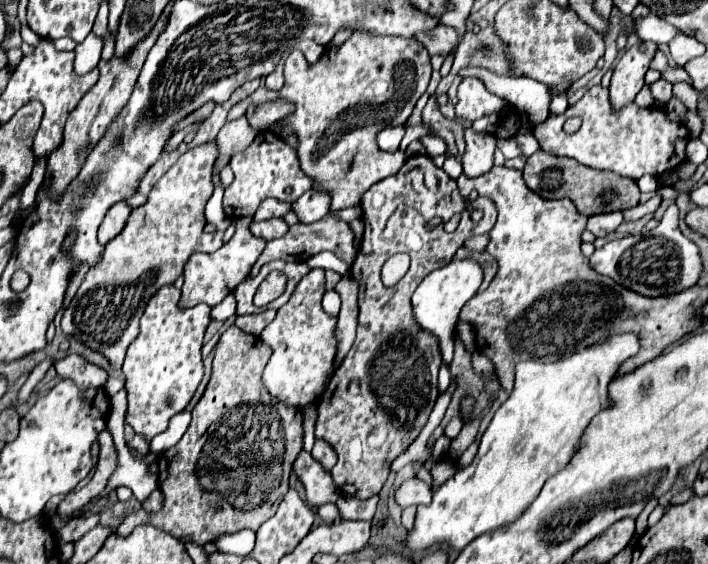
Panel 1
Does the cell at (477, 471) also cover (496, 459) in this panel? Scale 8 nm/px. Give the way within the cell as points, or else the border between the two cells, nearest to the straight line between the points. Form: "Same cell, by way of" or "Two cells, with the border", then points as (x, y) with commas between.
Same cell, by way of (484, 460)

